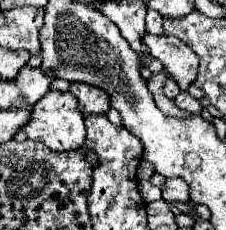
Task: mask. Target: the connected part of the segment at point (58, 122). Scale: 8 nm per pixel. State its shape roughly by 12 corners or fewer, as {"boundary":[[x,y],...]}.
{"boundary":[[49,90],[21,128],[51,150],[85,142],[77,98]]}

